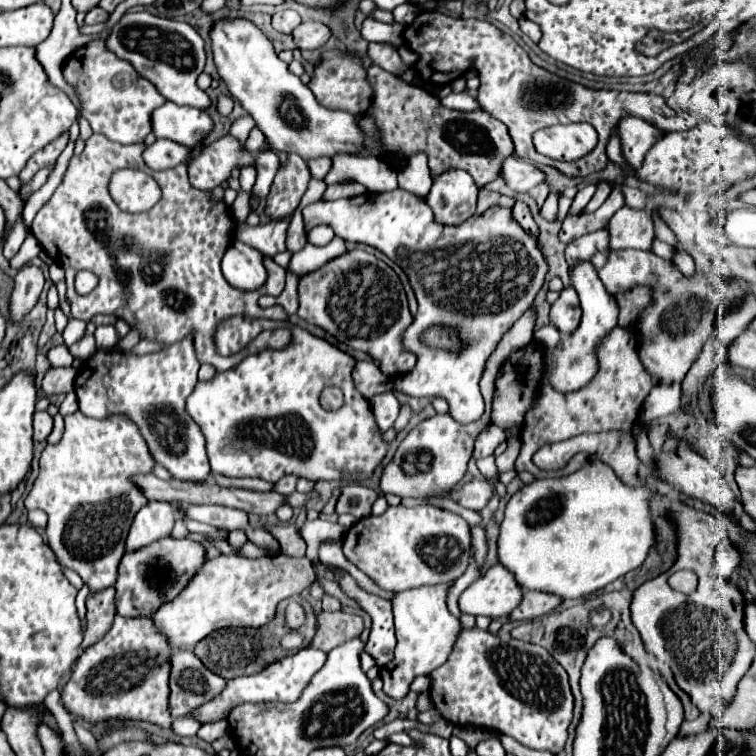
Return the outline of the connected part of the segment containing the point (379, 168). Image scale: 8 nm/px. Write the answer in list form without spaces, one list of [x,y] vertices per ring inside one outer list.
[[[336,155],[333,157],[332,171],[324,177],[324,183],[340,183],[354,179],[362,183],[368,191],[392,191],[398,187],[396,169],[388,167],[374,155]]]

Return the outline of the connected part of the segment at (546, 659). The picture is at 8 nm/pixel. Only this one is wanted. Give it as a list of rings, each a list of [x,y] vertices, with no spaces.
[[[478,627],[462,629],[448,661],[430,677],[434,707],[446,721],[504,733],[524,747],[550,751],[552,755],[564,749],[572,723],[574,695],[566,671],[544,647],[518,639],[506,643]]]

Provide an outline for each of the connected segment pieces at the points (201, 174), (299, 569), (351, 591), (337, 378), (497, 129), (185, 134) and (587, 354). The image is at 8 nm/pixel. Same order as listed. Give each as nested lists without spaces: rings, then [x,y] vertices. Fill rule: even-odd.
[[[224,135],[218,141],[206,145],[202,153],[188,167],[189,182],[200,190],[213,190],[224,183],[232,169],[254,165],[254,157],[246,151],[238,139]]]
[[[284,554],[278,557],[248,559],[242,555],[220,555],[204,563],[186,589],[174,599],[164,603],[154,613],[156,627],[168,637],[174,649],[194,649],[198,641],[222,627],[262,627],[276,615],[276,605],[290,597],[300,595],[302,589],[316,581],[312,563],[306,557],[295,558]]]
[[[326,563],[326,569],[332,573],[338,573],[340,589],[372,617],[372,631],[366,643],[366,653],[374,657],[378,667],[384,667],[394,657],[394,647],[396,647],[391,601],[362,591],[358,583],[350,577],[350,573],[344,569],[338,569],[328,563]]]
[[[230,317],[218,325],[214,333],[214,345],[218,355],[234,355],[244,349],[258,333],[264,329],[288,327],[292,331],[292,343],[286,349],[264,349],[256,355],[246,357],[238,367],[216,373],[208,383],[198,383],[190,395],[186,409],[192,419],[200,425],[206,437],[206,451],[210,461],[210,471],[226,477],[260,477],[264,481],[276,483],[284,475],[298,475],[312,481],[320,479],[350,479],[360,481],[372,475],[386,455],[388,443],[382,441],[382,435],[374,423],[374,415],[369,401],[354,387],[352,369],[354,359],[344,351],[336,349],[328,341],[310,335],[298,325],[288,321],[270,321],[270,319],[250,319],[250,317]],[[324,387],[340,387],[344,391],[346,403],[340,411],[324,411],[318,403]]]
[[[378,65],[368,67],[368,81],[374,89],[374,107],[384,113],[398,113],[406,109],[406,117],[374,117],[378,131],[382,135],[380,143],[386,153],[398,153],[410,157],[424,151],[428,155],[428,165],[432,177],[444,173],[446,169],[464,169],[472,175],[478,187],[500,177],[502,161],[512,155],[514,145],[508,135],[508,129],[498,119],[490,117],[486,111],[454,111],[440,105],[440,101],[426,93],[424,89],[410,85],[392,73],[384,71]]]
[[[170,101],[154,111],[150,123],[156,137],[170,139],[186,147],[194,147],[212,129],[212,119],[204,111]]]
[[[584,261],[570,272],[571,283],[578,294],[584,315],[580,327],[572,335],[562,337],[562,341],[554,349],[554,373],[550,375],[550,385],[562,393],[578,391],[586,387],[586,383],[590,383],[590,379],[598,373],[598,357],[594,355],[594,345],[598,339],[604,339],[618,323],[616,300],[607,293],[594,268],[590,261]]]

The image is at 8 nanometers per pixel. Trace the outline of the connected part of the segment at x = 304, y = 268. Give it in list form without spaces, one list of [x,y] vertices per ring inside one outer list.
[[[334,237],[324,247],[316,247],[312,243],[307,243],[302,250],[292,255],[286,270],[290,270],[300,277],[310,273],[310,271],[320,269],[324,263],[328,263],[328,261],[332,261],[344,253],[346,253],[346,245],[340,237]]]

